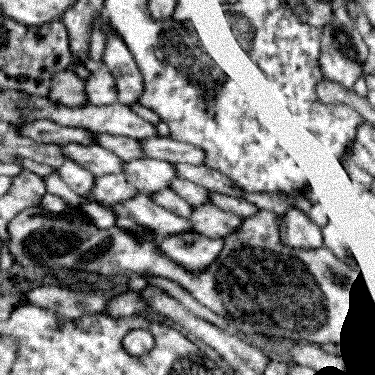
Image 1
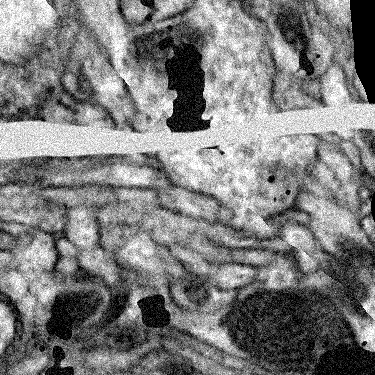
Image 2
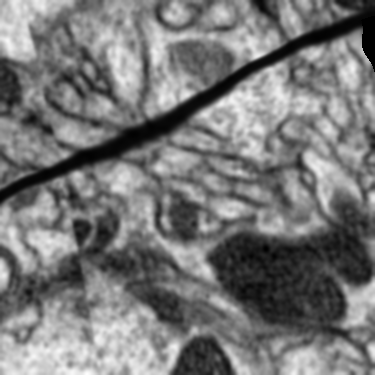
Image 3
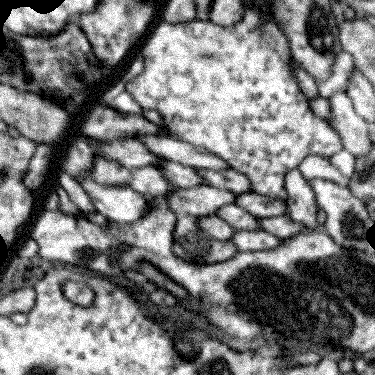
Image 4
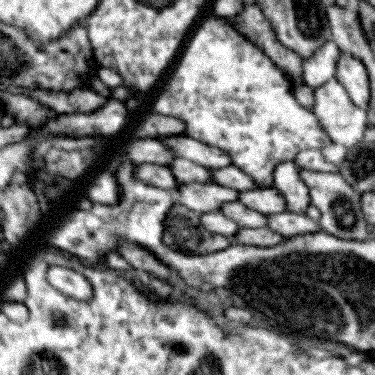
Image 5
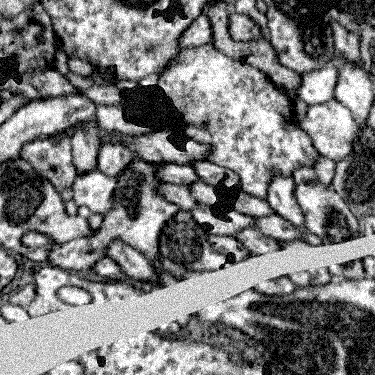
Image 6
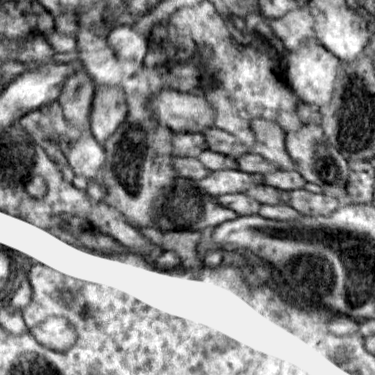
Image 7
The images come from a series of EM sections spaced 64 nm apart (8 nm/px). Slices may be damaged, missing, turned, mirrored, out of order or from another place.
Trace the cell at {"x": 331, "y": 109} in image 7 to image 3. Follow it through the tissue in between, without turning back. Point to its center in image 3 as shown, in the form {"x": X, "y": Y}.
{"x": 352, "y": 149}

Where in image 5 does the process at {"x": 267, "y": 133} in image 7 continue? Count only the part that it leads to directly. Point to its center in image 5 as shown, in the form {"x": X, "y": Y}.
{"x": 287, "y": 181}

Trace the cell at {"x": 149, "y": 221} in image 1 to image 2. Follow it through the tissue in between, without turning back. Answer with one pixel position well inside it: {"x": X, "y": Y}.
{"x": 139, "y": 252}

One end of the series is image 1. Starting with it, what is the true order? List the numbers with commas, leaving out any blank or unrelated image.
1, 2, 3, 4, 5, 6, 7

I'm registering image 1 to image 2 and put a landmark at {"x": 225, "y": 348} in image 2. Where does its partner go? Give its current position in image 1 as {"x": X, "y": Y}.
{"x": 203, "y": 298}

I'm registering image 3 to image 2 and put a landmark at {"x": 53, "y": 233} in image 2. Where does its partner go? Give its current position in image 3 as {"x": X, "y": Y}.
{"x": 56, "y": 192}

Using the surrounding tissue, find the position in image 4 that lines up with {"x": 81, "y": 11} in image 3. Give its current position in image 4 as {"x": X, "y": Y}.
{"x": 104, "y": 21}

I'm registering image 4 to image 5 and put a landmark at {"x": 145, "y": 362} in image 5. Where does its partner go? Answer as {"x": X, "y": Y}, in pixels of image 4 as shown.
{"x": 145, "y": 364}

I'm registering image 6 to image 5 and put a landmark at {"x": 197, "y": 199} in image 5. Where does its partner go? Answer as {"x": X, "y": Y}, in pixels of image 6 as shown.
{"x": 199, "y": 216}

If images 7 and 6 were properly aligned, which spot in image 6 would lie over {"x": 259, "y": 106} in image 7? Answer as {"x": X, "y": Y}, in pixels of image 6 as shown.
{"x": 267, "y": 146}

